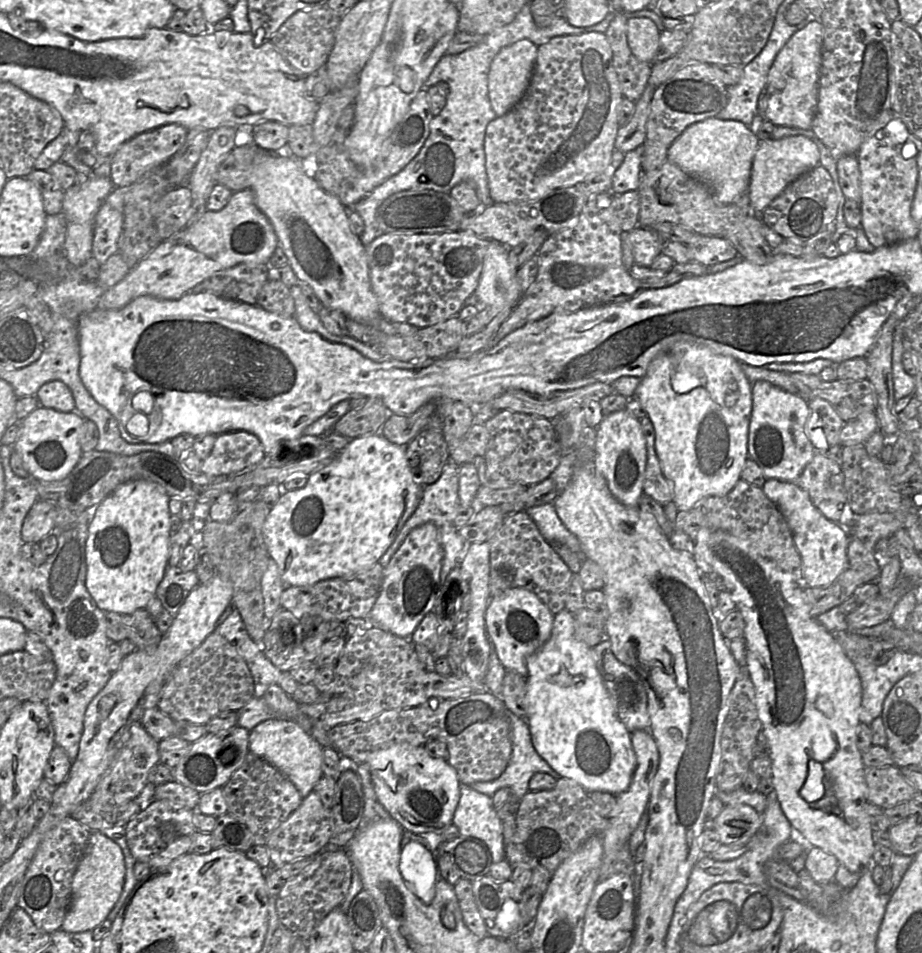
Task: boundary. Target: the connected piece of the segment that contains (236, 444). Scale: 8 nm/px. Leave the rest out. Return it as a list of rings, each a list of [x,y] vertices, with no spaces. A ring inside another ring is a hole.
[[[247,431],[216,435],[211,453],[202,460],[201,472],[210,476],[228,475],[259,463],[265,457],[260,440]]]

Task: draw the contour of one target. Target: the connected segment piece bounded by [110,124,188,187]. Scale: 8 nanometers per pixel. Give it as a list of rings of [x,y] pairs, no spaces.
[[[166,124],[143,132],[123,143],[111,159],[111,181],[114,187],[131,186],[150,171],[165,165],[182,147],[188,130],[178,124]]]

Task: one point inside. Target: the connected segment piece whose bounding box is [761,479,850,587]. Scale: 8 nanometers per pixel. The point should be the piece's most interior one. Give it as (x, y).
(822, 544)

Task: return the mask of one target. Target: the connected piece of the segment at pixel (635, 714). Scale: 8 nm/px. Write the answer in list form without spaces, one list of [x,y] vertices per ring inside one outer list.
[[[604,638],[593,648],[594,659],[603,683],[611,695],[613,703],[618,710],[620,719],[630,732],[650,729],[650,716],[648,713],[648,696],[645,684],[639,673],[630,666],[620,662],[614,655],[611,641]]]

